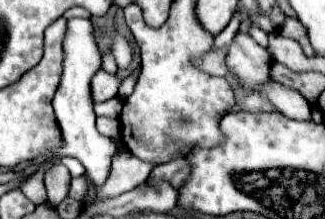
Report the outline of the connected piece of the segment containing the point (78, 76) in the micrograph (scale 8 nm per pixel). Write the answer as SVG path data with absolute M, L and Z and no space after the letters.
M71 18L67 22L67 32L63 38L63 74L61 74L61 84L57 88L57 94L53 98L53 108L57 122L63 130L65 146L59 150L53 150L49 156L41 156L35 160L35 164L41 164L43 160L51 158L53 154L57 156L73 156L77 158L85 168L87 168L87 178L95 188L101 188L101 184L109 176L109 166L111 158L119 150L127 150L121 144L115 144L111 138L105 138L97 132L95 128L95 110L93 110L93 100L91 100L91 76L101 68L101 52L97 48L97 40L93 34L93 24L91 20L83 18Z

